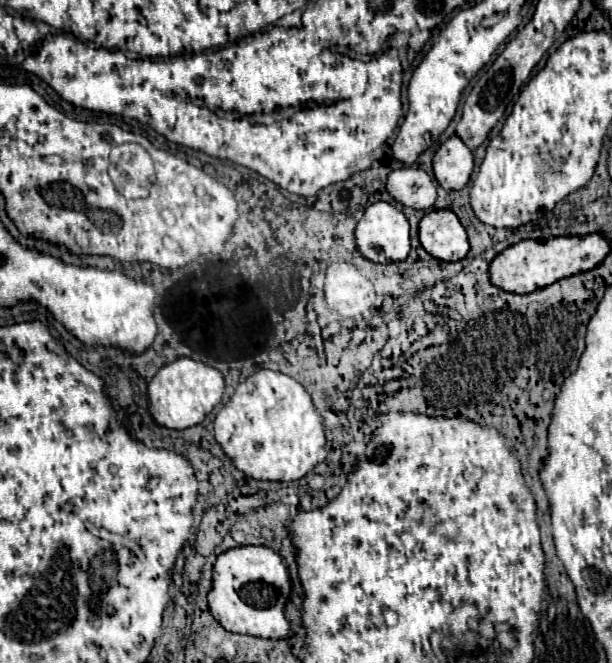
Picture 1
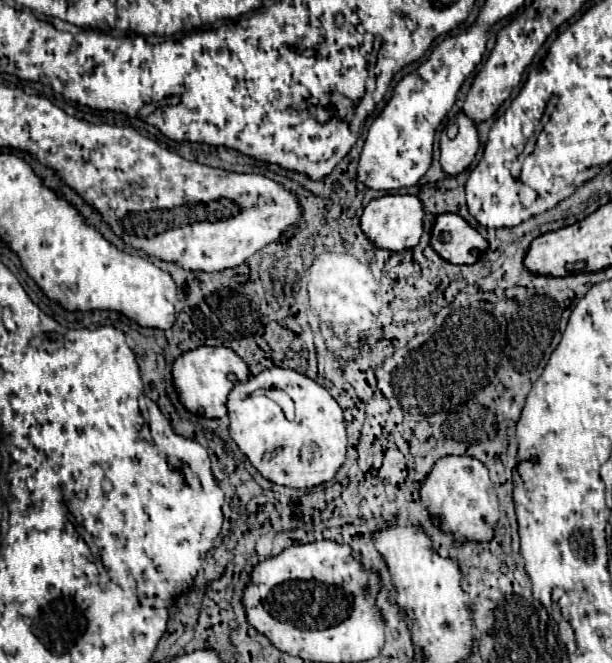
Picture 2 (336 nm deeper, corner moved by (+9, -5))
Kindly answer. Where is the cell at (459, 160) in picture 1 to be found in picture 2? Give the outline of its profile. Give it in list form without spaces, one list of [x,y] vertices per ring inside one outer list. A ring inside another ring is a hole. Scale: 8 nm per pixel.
[[[459,113],[455,117],[455,125],[459,129],[455,139],[449,139],[447,135],[441,137],[441,159],[439,159],[441,169],[451,177],[463,173],[473,163],[475,153],[479,149],[475,123],[467,115]]]

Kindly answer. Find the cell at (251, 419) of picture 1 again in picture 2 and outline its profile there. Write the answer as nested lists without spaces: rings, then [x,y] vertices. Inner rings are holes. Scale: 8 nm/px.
[[[271,367],[251,377],[247,383],[237,383],[227,399],[227,411],[231,439],[249,459],[249,463],[275,485],[285,485],[293,489],[321,485],[333,479],[333,475],[345,461],[347,435],[341,407],[327,393],[327,389],[293,369]],[[261,387],[281,387],[295,403],[295,419],[287,421],[263,417],[263,405],[257,397],[251,397],[253,391]]]

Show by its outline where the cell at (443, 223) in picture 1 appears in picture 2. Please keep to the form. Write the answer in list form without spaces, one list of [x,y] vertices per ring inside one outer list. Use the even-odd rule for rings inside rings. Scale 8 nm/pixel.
[[[443,213],[435,219],[435,225],[431,229],[431,247],[445,261],[463,265],[463,263],[475,263],[477,257],[473,257],[469,251],[471,249],[485,251],[487,241],[459,215]]]

